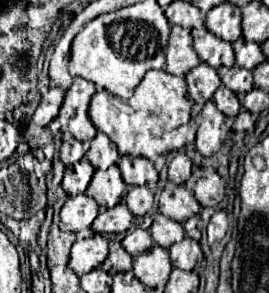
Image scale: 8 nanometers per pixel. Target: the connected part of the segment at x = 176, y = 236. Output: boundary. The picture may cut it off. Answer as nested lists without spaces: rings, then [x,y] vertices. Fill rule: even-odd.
[[[155,214],[153,216],[153,224],[151,224],[151,236],[153,240],[161,246],[161,248],[169,248],[171,244],[179,242],[185,238],[185,230],[179,222],[165,218],[163,214]]]

